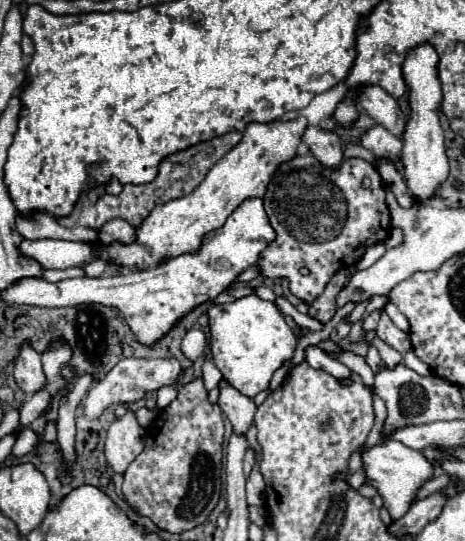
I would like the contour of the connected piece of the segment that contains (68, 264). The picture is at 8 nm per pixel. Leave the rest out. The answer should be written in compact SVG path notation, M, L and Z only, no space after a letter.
M298 116L286 122L270 122L270 124L250 124L242 136L242 140L224 156L220 158L202 184L188 196L170 200L166 204L156 206L150 216L136 228L136 240L130 244L124 242L66 242L66 240L22 240L20 254L26 258L34 258L44 270L56 268L72 268L72 266L86 266L92 260L100 258L106 264L118 264L132 272L148 270L160 262L172 260L180 254L196 254L202 246L202 238L224 226L226 218L250 198L262 198L270 176L282 162L288 162L296 156L296 148L306 128L306 118Z

